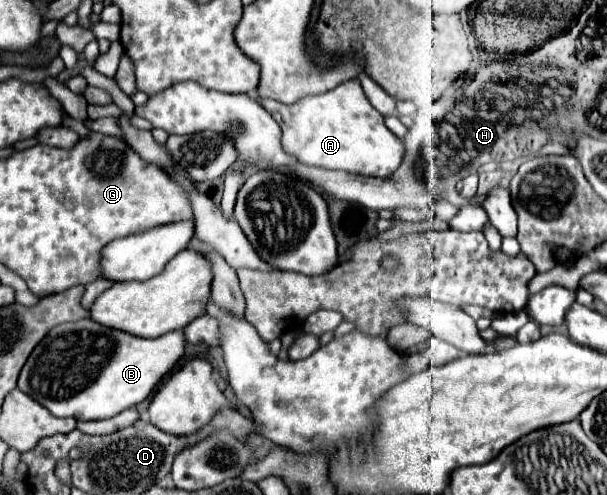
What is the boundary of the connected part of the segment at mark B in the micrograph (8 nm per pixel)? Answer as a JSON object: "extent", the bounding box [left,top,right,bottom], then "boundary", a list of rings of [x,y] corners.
{"extent":[17,319,185,421],"boundary":[[[91,319],[57,325],[29,355],[27,363],[21,369],[17,387],[25,395],[33,397],[39,405],[45,405],[45,409],[49,409],[57,417],[73,417],[77,421],[109,419],[145,401],[153,393],[161,377],[183,357],[185,353],[183,345],[185,345],[183,331],[171,331],[157,339],[143,339],[133,337],[129,333],[121,333],[117,329],[103,327]]]}

